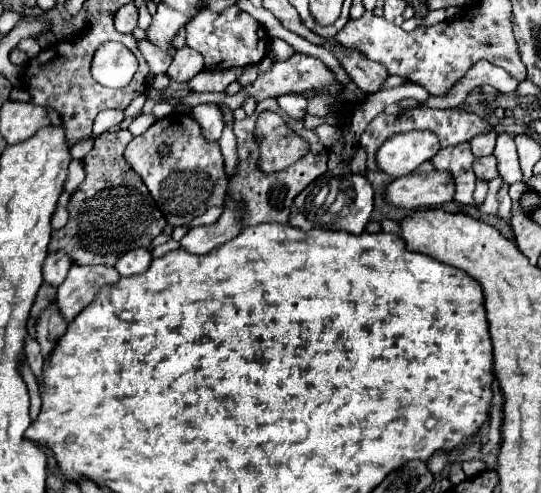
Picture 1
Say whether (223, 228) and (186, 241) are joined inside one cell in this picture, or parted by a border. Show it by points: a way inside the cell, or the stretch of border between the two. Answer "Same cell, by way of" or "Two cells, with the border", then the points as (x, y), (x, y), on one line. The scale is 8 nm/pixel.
Same cell, by way of (204, 239)

